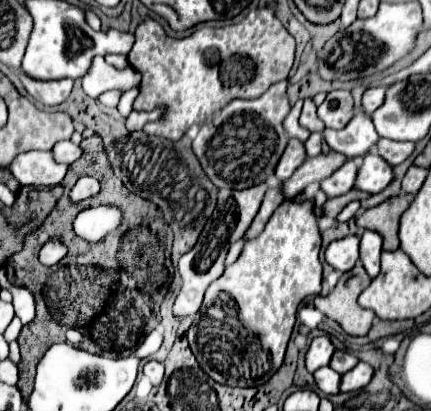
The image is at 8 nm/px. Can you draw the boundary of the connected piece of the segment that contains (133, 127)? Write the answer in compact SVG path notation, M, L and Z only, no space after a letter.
M133 111L129 117L127 117L127 131L129 133L137 133L143 129L143 125L151 121L151 113L145 113L145 111Z

